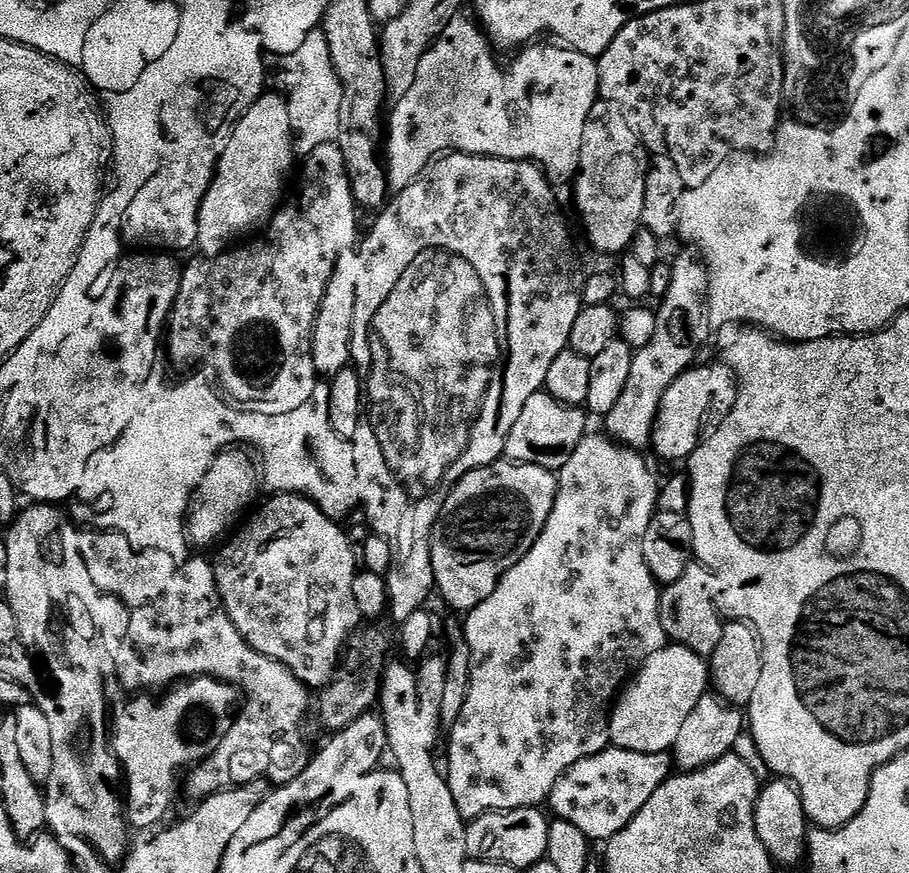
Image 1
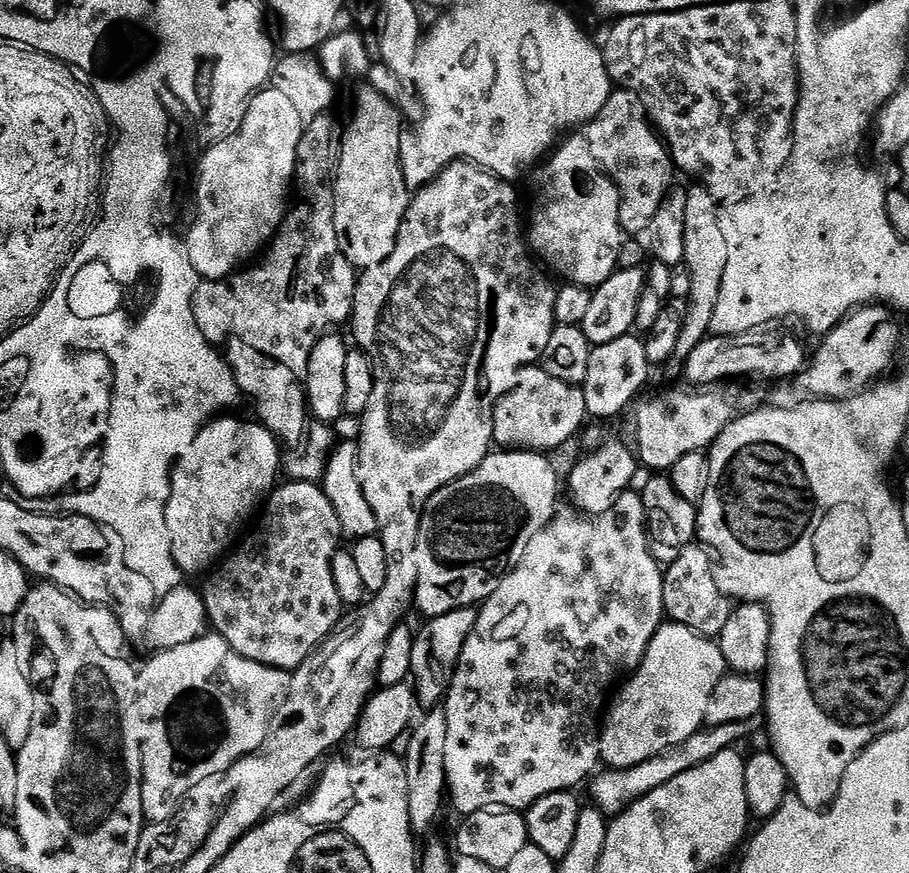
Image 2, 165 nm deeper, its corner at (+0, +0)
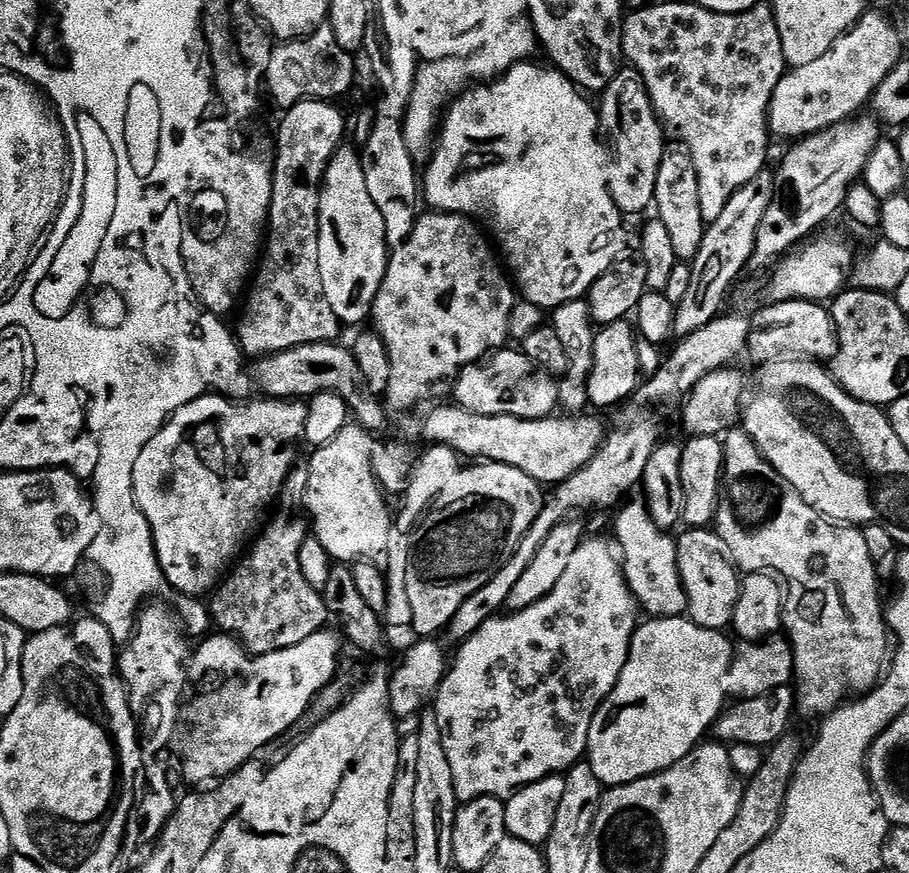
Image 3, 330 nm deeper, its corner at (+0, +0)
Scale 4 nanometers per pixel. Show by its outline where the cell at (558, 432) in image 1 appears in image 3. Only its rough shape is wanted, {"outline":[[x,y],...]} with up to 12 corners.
{"outline":[[497,350],[456,378],[474,414],[544,420],[557,377],[523,351]]}

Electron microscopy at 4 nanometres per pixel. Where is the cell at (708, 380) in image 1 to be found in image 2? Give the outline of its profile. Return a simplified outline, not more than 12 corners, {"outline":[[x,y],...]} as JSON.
{"outline":[[708,335],[683,361],[692,386],[784,382],[806,367],[792,336]]}

